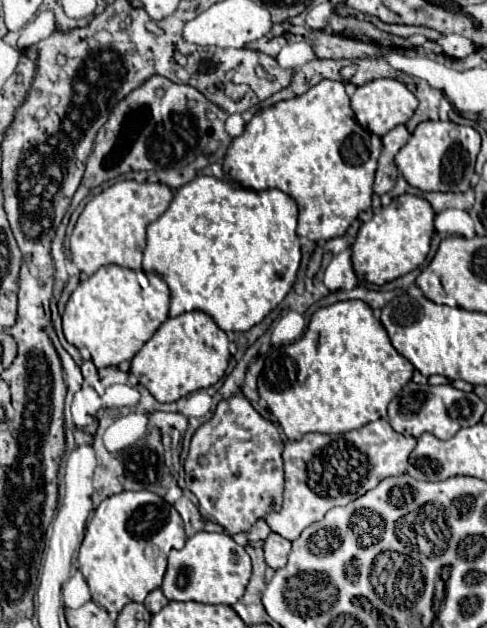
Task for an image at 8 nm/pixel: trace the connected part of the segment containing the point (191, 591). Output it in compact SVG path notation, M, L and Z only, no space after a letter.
M199 531L187 539L183 549L169 553L169 565L163 577L161 591L171 601L197 601L209 605L235 605L249 583L251 559L243 545L235 543L229 535Z

